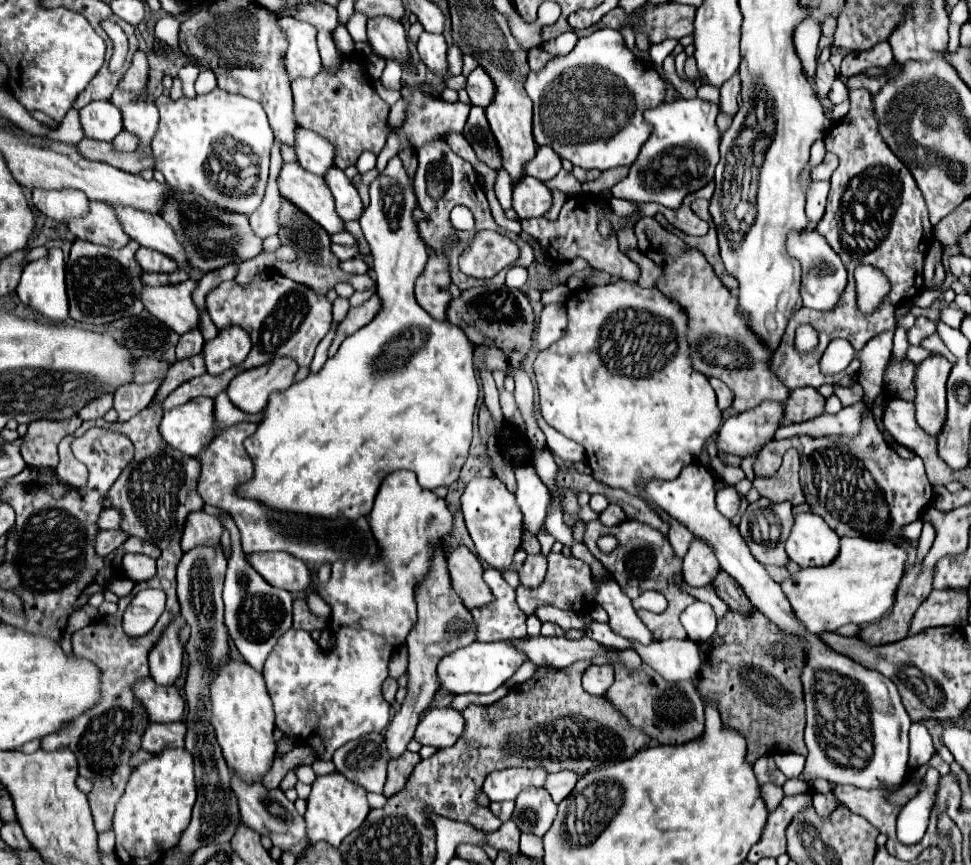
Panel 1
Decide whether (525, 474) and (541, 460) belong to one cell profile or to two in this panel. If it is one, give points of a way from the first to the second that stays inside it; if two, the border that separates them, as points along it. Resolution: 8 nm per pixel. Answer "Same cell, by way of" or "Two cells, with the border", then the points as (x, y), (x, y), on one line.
Two cells, with the border (528, 461), (532, 464), (532, 466), (534, 466), (538, 476), (541, 478), (542, 482), (550, 489), (554, 496)

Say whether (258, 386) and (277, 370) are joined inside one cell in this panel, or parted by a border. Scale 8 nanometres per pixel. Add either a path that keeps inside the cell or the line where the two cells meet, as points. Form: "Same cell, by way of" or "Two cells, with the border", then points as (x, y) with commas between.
Same cell, by way of (268, 378)

